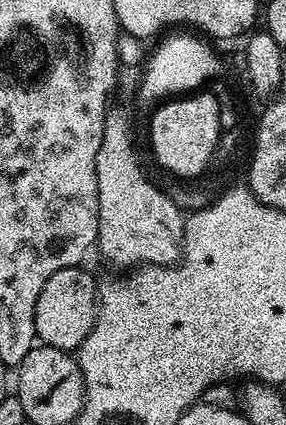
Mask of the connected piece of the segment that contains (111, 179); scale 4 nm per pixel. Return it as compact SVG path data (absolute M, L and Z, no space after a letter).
M110 108L105 115L103 143L97 156L97 186L99 187L99 231L96 248L109 261L125 267L143 265L171 265L181 260L185 243L185 217L182 210L160 190L152 180L145 178L137 153L133 150L133 137L129 134L129 121L117 110Z

